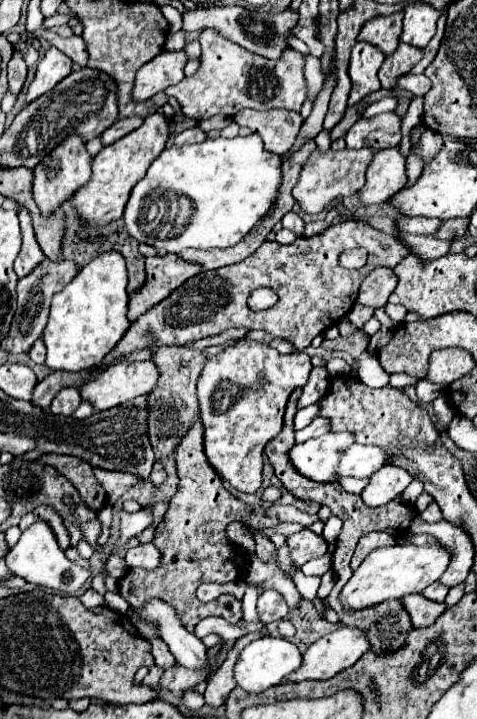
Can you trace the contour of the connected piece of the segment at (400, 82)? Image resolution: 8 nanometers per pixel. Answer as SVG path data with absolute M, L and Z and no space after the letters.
M404 74L404 76L400 76L400 78L396 80L396 86L408 90L408 92L414 94L414 96L424 96L424 94L430 90L432 84L430 84L430 80L428 80L424 74L420 74L420 76Z

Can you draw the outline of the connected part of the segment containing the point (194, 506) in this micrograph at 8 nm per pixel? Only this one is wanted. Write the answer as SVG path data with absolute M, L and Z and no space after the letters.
M196 424L190 434L186 434L184 442L178 446L176 450L176 464L178 464L178 476L180 476L180 484L178 484L178 492L172 496L170 500L170 508L164 516L164 520L158 524L156 528L156 534L154 534L154 546L162 552L162 564L160 568L148 572L148 570L128 570L128 574L120 580L120 586L118 586L118 592L126 598L126 602L134 608L134 610L140 610L150 598L158 598L158 600L164 600L168 602L182 626L188 630L188 632L194 632L194 626L200 622L200 616L224 616L224 620L228 620L230 624L236 624L240 618L242 618L242 602L238 598L234 598L232 594L222 594L218 596L214 602L210 604L202 604L198 598L196 598L196 588L202 584L202 582L216 582L216 584L228 584L228 582L234 582L242 576L242 572L248 568L248 554L244 554L246 550L242 550L240 546L232 544L226 536L226 526L234 520L248 520L250 514L254 512L254 508L246 502L242 502L240 498L232 496L224 484L222 484L222 478L216 474L216 470L212 468L212 464L208 462L206 454L204 454L204 430L200 424Z

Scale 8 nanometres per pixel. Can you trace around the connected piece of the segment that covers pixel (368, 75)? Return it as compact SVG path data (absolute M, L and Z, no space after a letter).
M356 42L352 48L350 56L350 66L348 74L352 80L352 92L348 98L348 104L360 102L364 96L370 92L380 90L380 80L378 80L378 70L384 62L384 54L370 42Z

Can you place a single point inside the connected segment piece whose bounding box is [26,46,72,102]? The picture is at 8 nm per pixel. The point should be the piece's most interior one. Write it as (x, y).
(55, 66)

